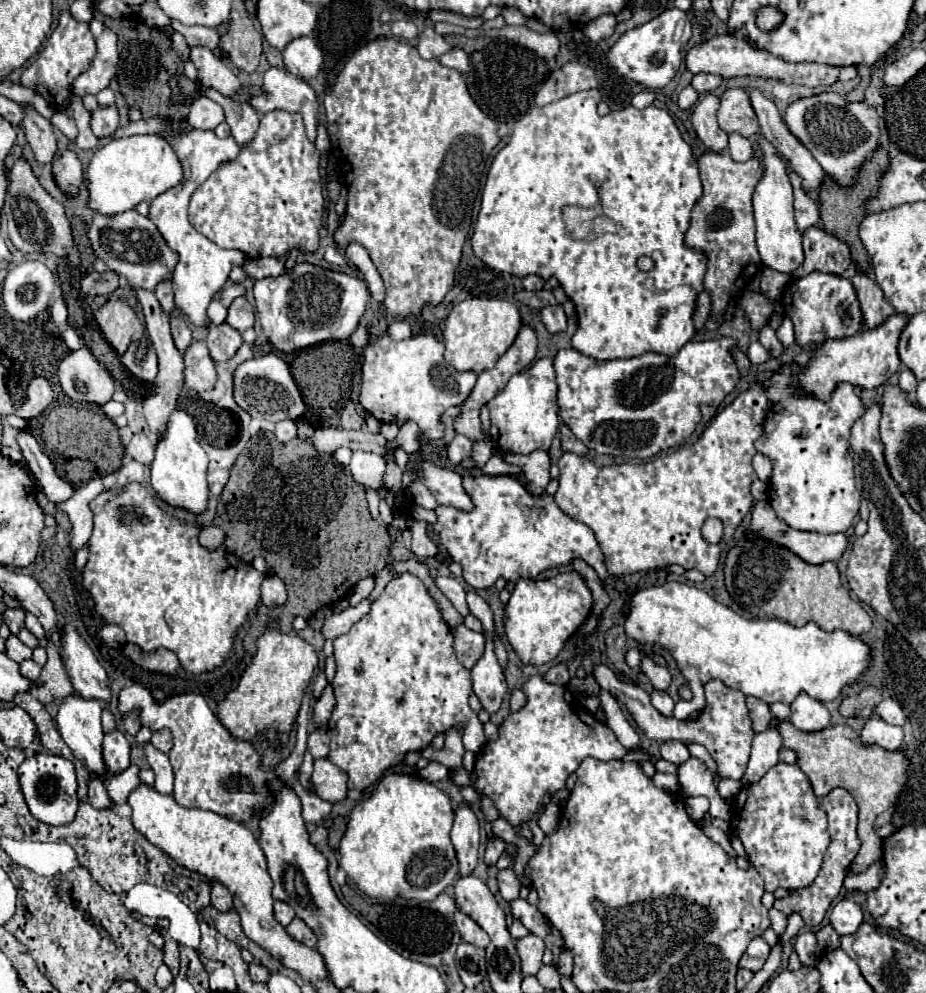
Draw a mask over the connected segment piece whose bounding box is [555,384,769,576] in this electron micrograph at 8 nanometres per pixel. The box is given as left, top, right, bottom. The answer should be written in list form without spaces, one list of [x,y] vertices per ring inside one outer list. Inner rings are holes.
[[[753,384],[747,392],[739,394],[727,408],[723,408],[713,422],[705,428],[703,436],[693,446],[681,446],[675,452],[657,456],[647,464],[615,464],[615,466],[595,466],[587,458],[565,452],[559,460],[559,490],[555,492],[555,502],[573,520],[589,526],[605,556],[607,572],[613,576],[625,576],[643,570],[665,568],[669,564],[679,564],[685,570],[697,568],[705,576],[717,570],[719,554],[731,540],[735,528],[743,516],[753,506],[753,496],[749,492],[755,472],[751,458],[755,456],[755,440],[763,434],[763,420],[767,418],[769,400],[761,384]],[[707,518],[719,518],[725,526],[719,544],[709,544],[701,536],[701,526]]]

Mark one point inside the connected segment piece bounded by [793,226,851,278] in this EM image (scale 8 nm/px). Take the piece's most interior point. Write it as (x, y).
(820, 247)

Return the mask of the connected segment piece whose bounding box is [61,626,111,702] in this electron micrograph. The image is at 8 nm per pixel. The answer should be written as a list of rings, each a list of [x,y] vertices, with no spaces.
[[[63,626],[61,652],[63,652],[65,668],[71,676],[75,692],[83,698],[109,702],[111,690],[109,690],[107,672],[97,662],[95,654],[87,646],[87,642],[71,626]]]

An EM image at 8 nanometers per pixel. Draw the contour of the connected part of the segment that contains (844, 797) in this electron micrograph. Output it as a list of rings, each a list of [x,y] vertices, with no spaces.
[[[832,790],[821,800],[821,808],[827,812],[827,820],[829,820],[829,834],[831,834],[831,846],[825,852],[825,860],[823,866],[819,870],[819,876],[815,878],[815,882],[803,890],[793,890],[789,898],[781,898],[775,900],[775,908],[791,914],[791,912],[799,912],[805,920],[807,926],[817,926],[827,908],[831,906],[831,900],[839,894],[839,890],[843,888],[843,878],[847,876],[847,868],[853,862],[853,858],[859,852],[859,838],[857,838],[857,802],[855,798],[847,792],[847,790]]]

